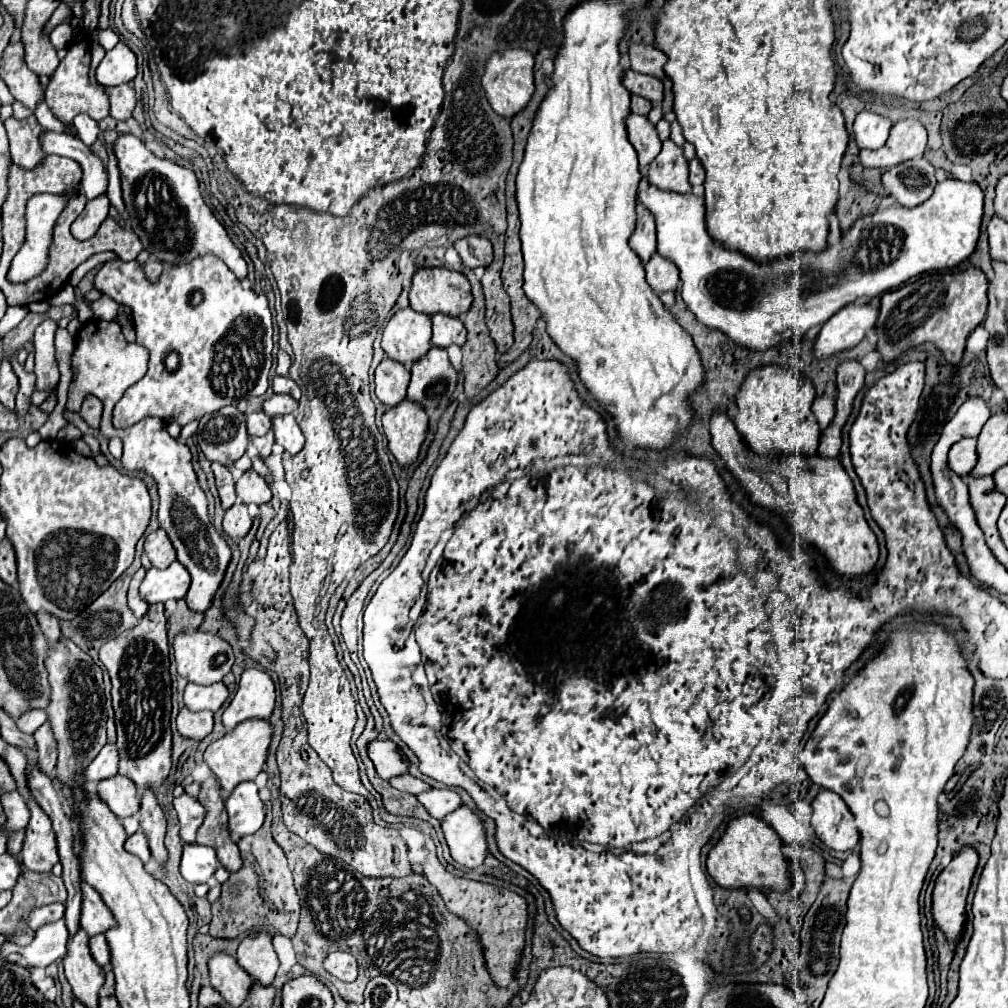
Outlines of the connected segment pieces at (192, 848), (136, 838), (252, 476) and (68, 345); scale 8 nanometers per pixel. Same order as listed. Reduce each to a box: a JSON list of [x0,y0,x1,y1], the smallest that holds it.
[[180,844,218,884],[124,832,150,862],[236,470,272,504],[56,328,74,398]]

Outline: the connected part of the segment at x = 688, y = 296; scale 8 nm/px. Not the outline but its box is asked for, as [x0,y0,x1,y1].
[638,178,984,350]

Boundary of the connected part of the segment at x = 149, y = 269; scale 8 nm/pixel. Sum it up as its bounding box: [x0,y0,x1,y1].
[144,262,164,282]

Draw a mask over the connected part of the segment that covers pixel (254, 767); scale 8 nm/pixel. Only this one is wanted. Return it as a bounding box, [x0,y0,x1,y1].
[204,720,272,792]

